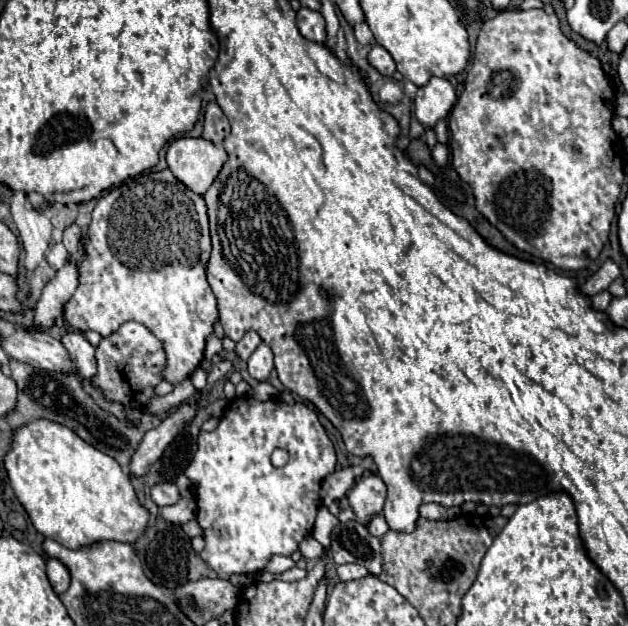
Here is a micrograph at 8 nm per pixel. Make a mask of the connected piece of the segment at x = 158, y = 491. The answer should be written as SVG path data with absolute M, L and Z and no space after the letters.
M161 482L161 484L155 484L151 488L151 498L153 502L163 508L163 506L173 506L179 502L179 490L175 484L171 482Z

